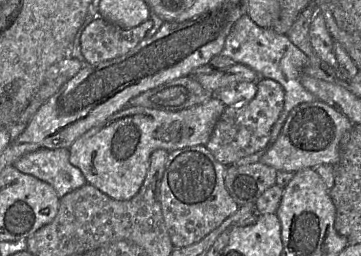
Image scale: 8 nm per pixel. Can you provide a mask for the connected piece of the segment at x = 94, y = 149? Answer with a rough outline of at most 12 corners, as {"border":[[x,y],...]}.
{"border":[[126,106],[79,137],[69,162],[115,200],[157,149],[206,145],[226,106]]}

